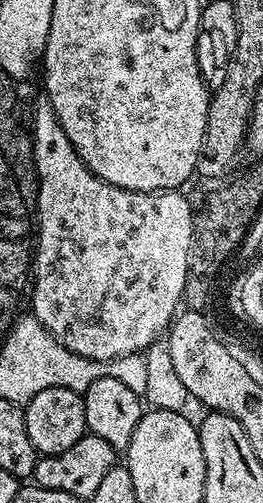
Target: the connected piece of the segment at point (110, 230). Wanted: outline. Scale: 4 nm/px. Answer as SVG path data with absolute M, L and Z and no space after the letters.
M39 97L34 103L34 127L32 126L34 140L34 169L38 177L38 206L36 208L36 250L32 255L32 291L34 287L34 308L32 314L38 319L44 329L64 349L73 355L99 359L101 363L109 363L119 355L136 355L146 349L170 327L174 318L174 310L183 302L185 285L182 278L185 274L186 253L194 247L194 216L195 208L190 208L188 200L182 196L181 190L172 191L133 191L120 189L92 173L88 165L76 153L72 141L68 141L68 133L60 125L56 113L52 109L49 99Z

